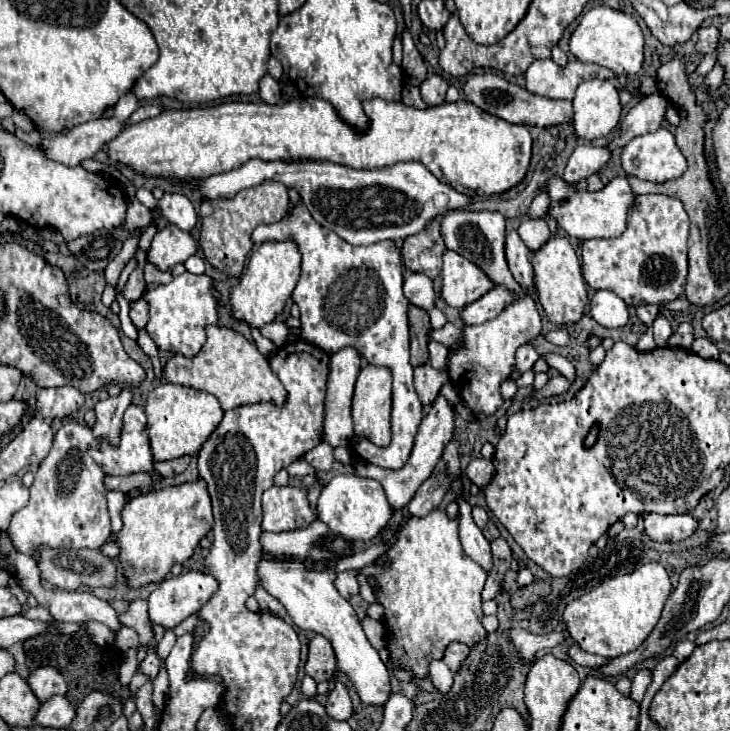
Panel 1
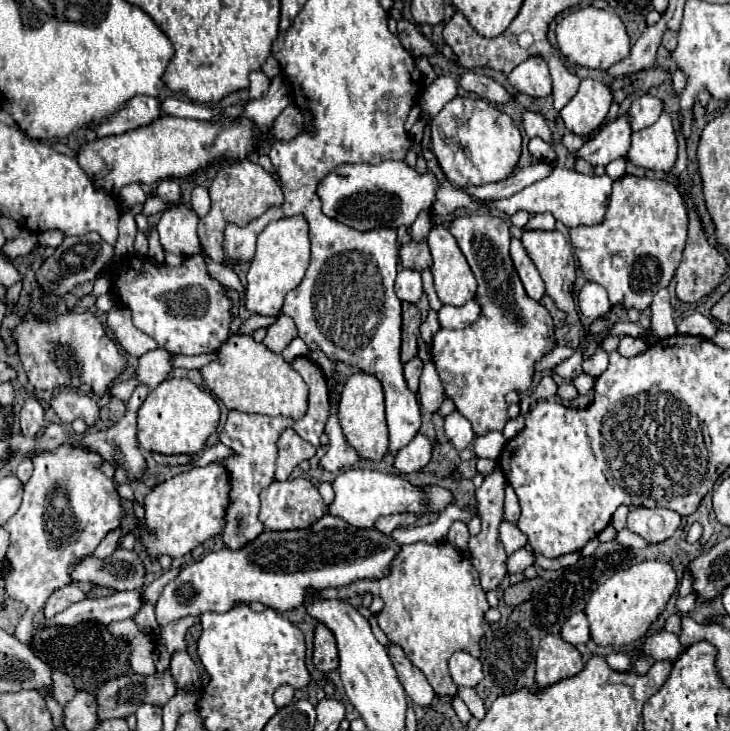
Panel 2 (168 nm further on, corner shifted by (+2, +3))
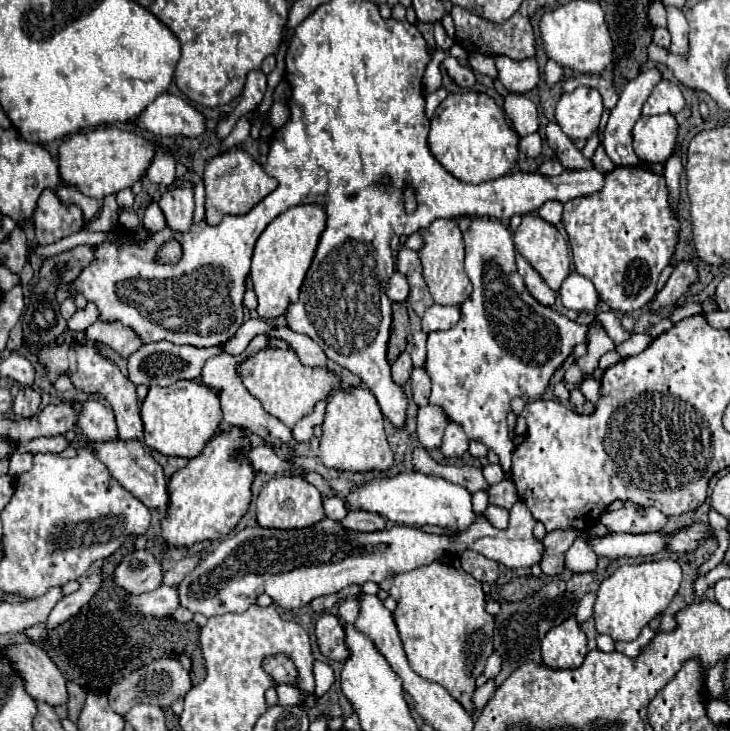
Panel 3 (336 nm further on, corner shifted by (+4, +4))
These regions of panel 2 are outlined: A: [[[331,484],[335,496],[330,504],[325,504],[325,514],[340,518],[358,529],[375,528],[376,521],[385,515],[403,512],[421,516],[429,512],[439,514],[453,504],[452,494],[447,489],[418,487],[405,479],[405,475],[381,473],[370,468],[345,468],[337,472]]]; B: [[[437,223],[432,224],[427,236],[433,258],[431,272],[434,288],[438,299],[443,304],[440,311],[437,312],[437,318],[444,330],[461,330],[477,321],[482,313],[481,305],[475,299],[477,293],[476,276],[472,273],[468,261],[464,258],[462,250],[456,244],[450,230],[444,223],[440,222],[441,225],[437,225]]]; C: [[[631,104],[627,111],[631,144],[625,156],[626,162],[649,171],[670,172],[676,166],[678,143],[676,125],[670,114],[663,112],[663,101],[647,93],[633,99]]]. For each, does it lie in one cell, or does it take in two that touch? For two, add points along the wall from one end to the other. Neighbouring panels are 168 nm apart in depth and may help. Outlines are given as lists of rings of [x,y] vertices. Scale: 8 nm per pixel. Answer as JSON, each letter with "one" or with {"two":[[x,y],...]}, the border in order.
{"A":"one","B":{"two":[[474,299],[472,298],[464,304],[443,305]]},"C":{"two":[[663,112],[652,124],[631,132]]}}

